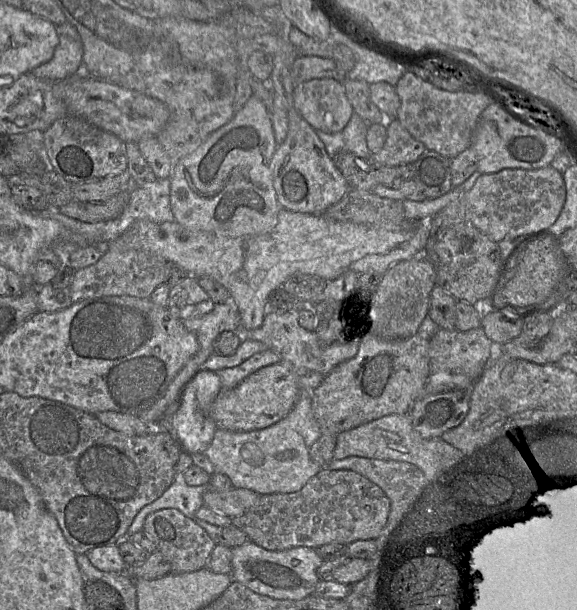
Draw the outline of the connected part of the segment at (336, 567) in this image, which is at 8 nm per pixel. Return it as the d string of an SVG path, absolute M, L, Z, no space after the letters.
M342 555L324 560L317 570L320 580L336 581L353 585L363 579L370 571L370 560Z

